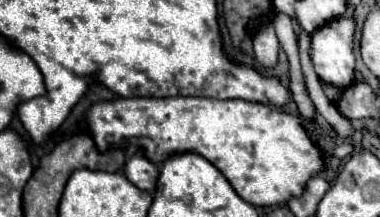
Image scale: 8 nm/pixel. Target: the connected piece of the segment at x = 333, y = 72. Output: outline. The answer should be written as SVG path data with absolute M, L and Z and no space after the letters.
M337 18L311 34L311 60L321 80L349 86L355 76L353 20Z

